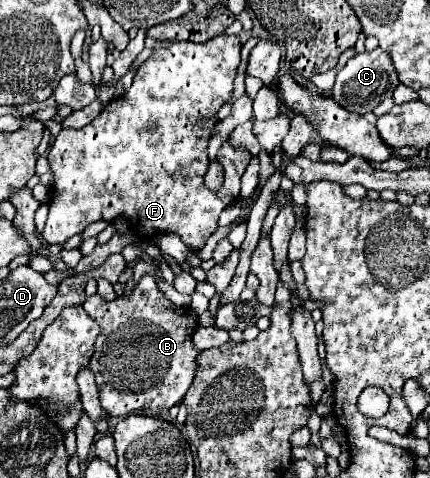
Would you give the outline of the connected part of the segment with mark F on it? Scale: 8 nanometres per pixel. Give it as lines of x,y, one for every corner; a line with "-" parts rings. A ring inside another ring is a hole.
218,35
204,45
184,41
156,49
152,57
138,67
134,83
124,97
118,97
106,105
102,113
84,129
62,129
48,155
56,183
42,237
48,243
62,245
94,221
106,219
112,223
116,217
126,217
132,229
142,237
150,237
154,233
178,233
184,245
192,247
192,251
200,251
206,239
216,231
222,209
238,199
240,177
252,159
248,151
234,149
226,141
216,155
224,169
220,193
210,191
204,185
204,175
210,165
206,155
208,139
216,127
216,111
232,97
232,81
240,65
240,47
242,43
238,35

